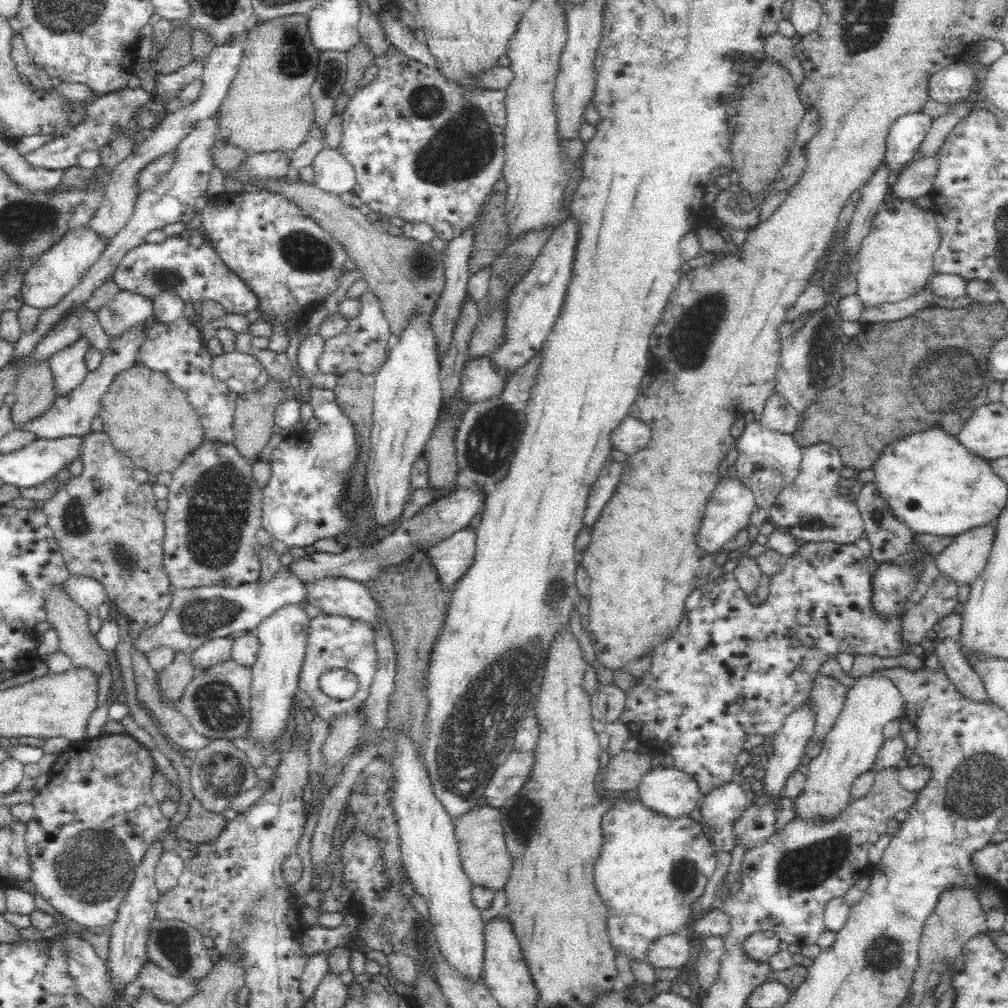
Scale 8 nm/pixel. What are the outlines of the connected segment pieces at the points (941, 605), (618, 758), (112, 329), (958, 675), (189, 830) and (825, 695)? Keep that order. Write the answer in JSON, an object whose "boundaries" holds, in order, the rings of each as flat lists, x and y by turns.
{"boundaries":[[[940,573,930,587,923,586,924,598,921,602,906,609,904,618,905,642,918,642,934,629,934,626,951,614,954,606,959,604,959,586,948,574]],[[646,749,641,752,620,751,611,757,605,768,602,788,616,790,616,792,626,792,626,790,638,788,641,778,652,768,651,759]],[[120,291,96,314,109,338,120,336,130,326,145,322,154,315,153,297]],[[958,638,934,639,932,642,939,664,944,667,948,678,960,694,976,701,984,701,987,698,984,682,968,665,968,660,959,649]],[[192,798,185,819,175,828,175,837,177,841,184,839,196,846,216,842,226,830,228,821,223,815,206,811,198,800]],[[819,672,812,680,812,689,807,697,808,709,812,711,814,730,805,748,806,756,816,758,822,748,829,730,832,730,836,716,844,707,846,694,849,690,837,678]]]}

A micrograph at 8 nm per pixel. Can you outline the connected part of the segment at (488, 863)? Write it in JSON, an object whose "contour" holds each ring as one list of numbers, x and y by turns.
{"contour":[[490,805,474,807,454,822,456,840,464,872,476,886,502,890,512,870,512,857,508,854,503,834,500,809]]}

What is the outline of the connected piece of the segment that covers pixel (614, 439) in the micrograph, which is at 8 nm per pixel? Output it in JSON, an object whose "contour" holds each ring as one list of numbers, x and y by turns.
{"contour":[[627,416,612,431,610,443,612,449,620,450,626,455,634,454,636,451,642,451,642,448,650,440,650,429,646,423]]}

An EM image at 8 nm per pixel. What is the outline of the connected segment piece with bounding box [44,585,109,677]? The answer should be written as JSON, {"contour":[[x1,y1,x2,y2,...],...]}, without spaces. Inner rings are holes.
{"contour":[[55,585,46,592,44,609,46,609,47,622,58,633,59,649,71,658,72,666,89,668,100,677,109,662,109,652,102,649,96,636,92,635,89,630,88,617,91,612,84,610,76,601,70,599,70,595,66,593,63,585]]}

